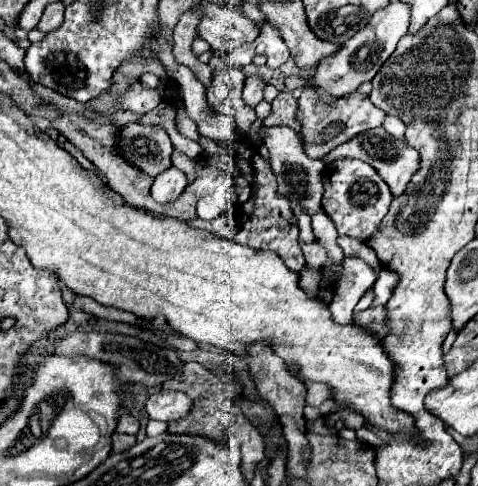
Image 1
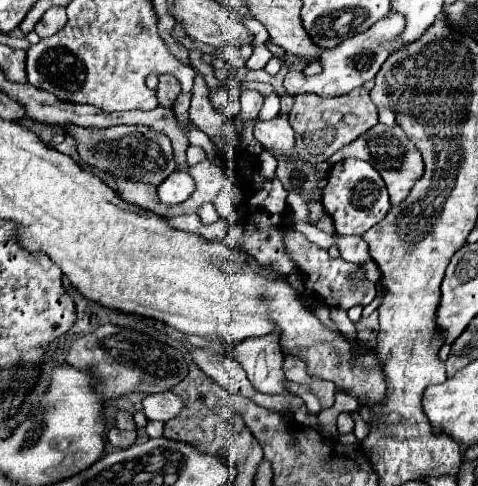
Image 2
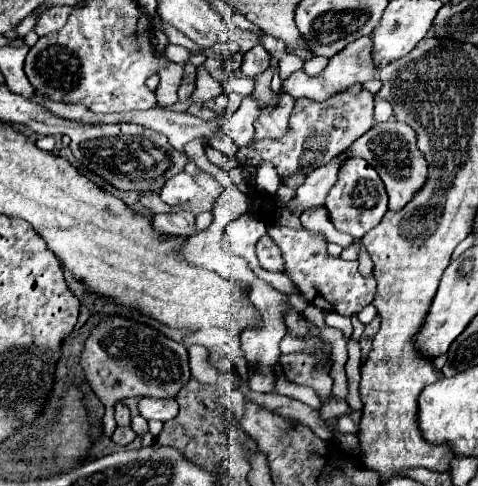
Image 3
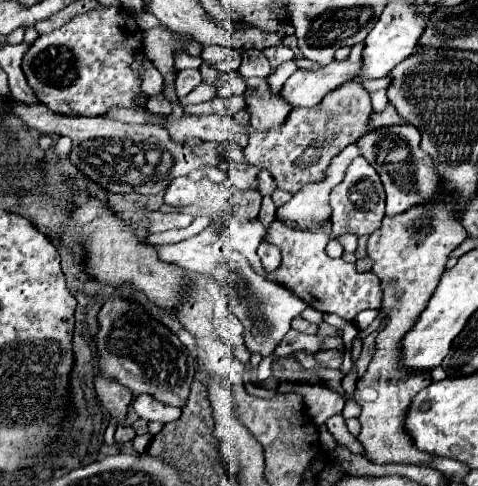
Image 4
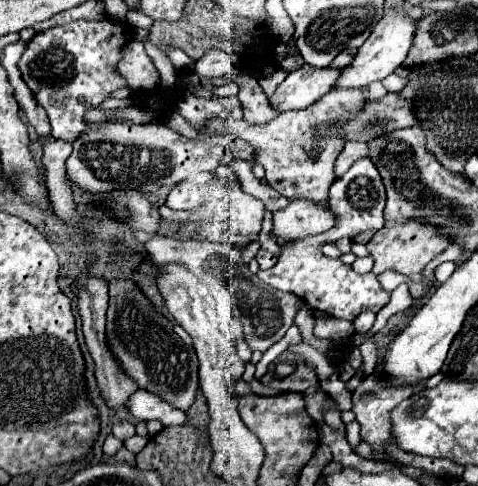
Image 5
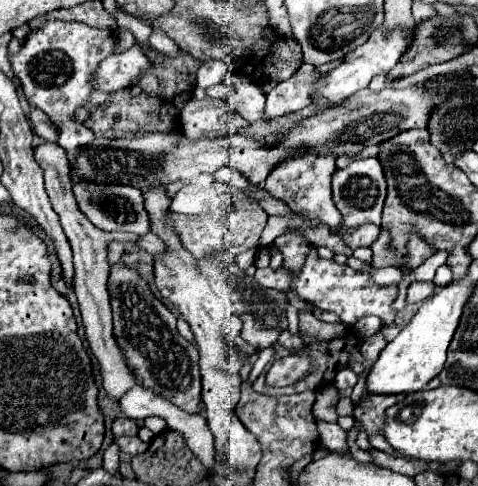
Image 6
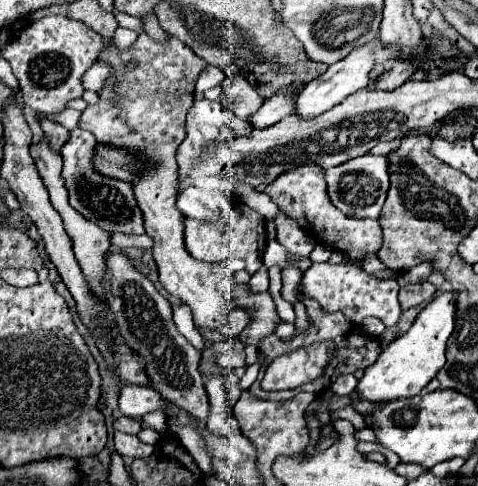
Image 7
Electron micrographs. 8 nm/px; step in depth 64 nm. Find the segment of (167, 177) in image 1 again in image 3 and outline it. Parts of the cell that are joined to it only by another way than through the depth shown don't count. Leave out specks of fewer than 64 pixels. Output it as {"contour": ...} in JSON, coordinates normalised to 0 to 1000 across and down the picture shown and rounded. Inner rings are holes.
{"contour":[[[377,354],[360,362],[360,370],[351,370],[351,379],[335,395],[335,407],[356,424],[372,424],[402,412],[410,395],[414,395],[414,379],[406,374],[406,366],[389,354]]]}

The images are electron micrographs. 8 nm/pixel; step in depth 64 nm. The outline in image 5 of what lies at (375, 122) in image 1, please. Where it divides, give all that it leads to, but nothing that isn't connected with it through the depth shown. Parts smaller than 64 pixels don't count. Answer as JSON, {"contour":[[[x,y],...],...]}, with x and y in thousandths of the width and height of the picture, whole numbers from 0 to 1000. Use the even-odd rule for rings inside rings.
{"contour":[[[699,181],[665,210],[636,226],[611,226],[582,235],[556,255],[519,255],[515,247],[460,247],[448,243],[427,263],[427,276],[490,276],[523,292],[536,309],[536,333],[556,346],[556,374],[565,387],[598,403],[603,412],[644,412],[661,420],[682,420],[690,403],[690,383],[703,370],[699,333],[720,305],[720,288],[707,280],[669,280],[665,255],[695,255],[707,243],[745,239],[762,214],[757,185],[707,185]]]}

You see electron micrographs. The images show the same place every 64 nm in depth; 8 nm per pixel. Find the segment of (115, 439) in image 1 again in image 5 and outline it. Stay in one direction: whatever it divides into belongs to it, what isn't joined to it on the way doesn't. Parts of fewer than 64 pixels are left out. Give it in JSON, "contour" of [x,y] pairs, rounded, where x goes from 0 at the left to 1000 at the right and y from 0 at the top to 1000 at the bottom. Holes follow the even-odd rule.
{"contour":[[[255,864],[255,868],[243,868],[243,872],[234,877],[234,893],[238,893],[247,905],[264,905],[264,901],[272,901],[272,897],[285,893],[285,881],[280,881],[276,868]]]}

